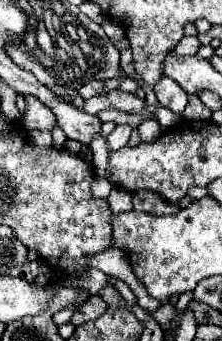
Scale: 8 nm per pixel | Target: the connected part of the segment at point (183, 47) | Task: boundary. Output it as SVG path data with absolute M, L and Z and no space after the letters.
M185 36L177 46L175 46L175 54L177 56L191 56L191 54L197 54L197 50L201 48L201 42L199 42L199 38L197 36Z

